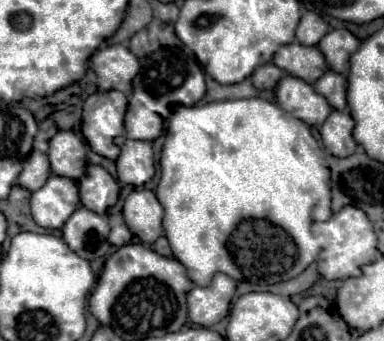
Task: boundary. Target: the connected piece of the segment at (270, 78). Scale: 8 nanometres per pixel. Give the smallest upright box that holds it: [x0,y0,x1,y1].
[251,64,283,90]

